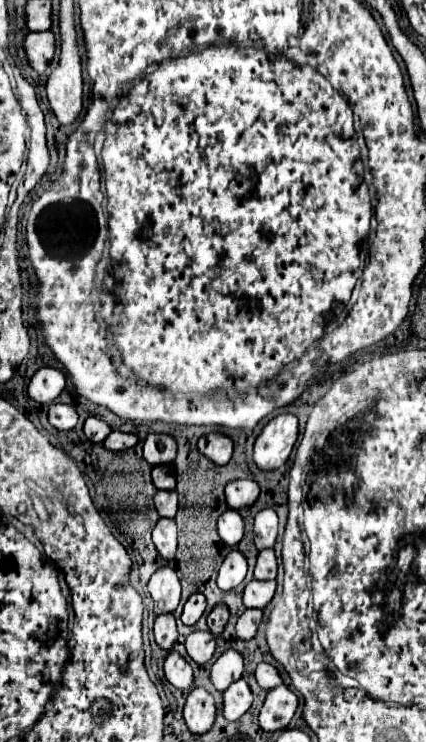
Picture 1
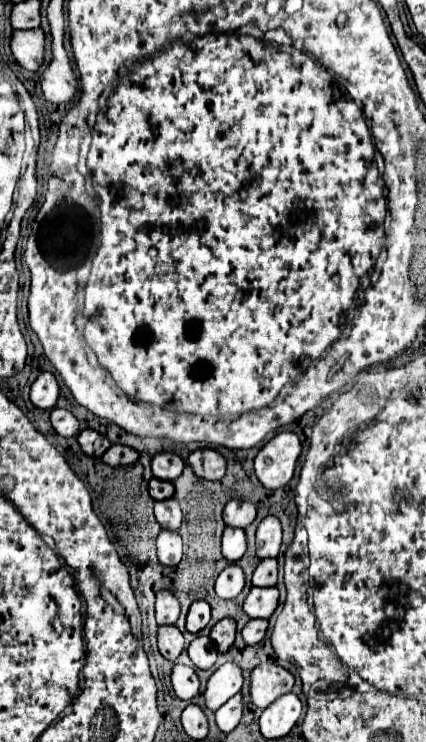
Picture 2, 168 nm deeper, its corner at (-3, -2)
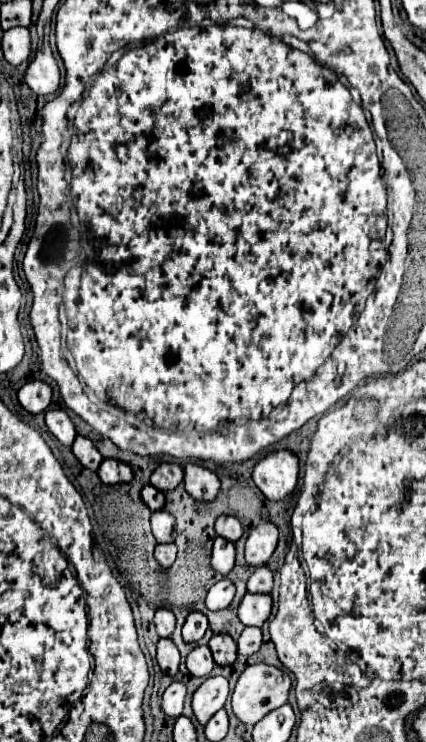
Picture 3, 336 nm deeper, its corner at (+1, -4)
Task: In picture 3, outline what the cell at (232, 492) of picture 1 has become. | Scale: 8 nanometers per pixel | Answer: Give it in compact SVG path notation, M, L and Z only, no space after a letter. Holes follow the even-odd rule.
M222 515L222 517L216 519L214 531L216 531L218 537L236 543L242 537L242 523L232 515Z

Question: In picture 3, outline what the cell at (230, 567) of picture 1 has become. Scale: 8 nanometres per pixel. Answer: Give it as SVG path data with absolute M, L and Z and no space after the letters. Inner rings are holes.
M220 579L218 583L214 583L206 595L206 607L210 611L220 611L226 609L230 605L234 597L234 583L230 579Z

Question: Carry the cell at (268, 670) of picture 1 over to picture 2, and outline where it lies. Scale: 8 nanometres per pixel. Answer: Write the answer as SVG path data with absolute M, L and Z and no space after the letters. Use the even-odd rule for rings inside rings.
M276 663L258 665L252 671L252 679L250 679L252 701L260 709L266 709L274 699L292 691L292 685L294 685L294 677L284 667Z

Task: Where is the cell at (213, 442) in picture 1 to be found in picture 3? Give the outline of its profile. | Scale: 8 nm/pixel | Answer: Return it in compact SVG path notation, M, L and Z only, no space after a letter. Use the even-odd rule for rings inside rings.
M188 463L184 467L184 487L196 501L214 501L220 489L220 481L212 471L196 463Z

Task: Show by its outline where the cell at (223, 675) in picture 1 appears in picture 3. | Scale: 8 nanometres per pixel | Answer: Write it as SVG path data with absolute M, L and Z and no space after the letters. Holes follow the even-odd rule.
M206 677L204 683L194 691L192 695L192 711L200 725L206 725L210 717L224 707L228 697L228 679L218 677Z

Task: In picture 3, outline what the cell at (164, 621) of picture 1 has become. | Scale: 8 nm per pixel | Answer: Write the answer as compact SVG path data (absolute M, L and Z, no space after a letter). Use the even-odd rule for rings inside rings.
M160 639L160 641L158 641L156 661L158 661L160 669L162 669L166 675L170 675L170 677L176 677L176 675L178 675L180 653L178 653L176 645L172 643L172 639Z

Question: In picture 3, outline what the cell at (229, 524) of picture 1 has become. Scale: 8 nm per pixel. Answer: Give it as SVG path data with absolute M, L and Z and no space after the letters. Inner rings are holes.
M216 539L214 547L212 547L212 555L210 555L210 563L214 567L216 573L220 575L228 575L234 567L234 557L236 557L236 549L234 543L226 543L226 539Z

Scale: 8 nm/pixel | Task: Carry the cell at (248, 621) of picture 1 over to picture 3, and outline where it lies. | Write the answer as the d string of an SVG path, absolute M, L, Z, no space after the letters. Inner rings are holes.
M246 627L238 641L240 655L254 655L262 645L262 631L258 627Z

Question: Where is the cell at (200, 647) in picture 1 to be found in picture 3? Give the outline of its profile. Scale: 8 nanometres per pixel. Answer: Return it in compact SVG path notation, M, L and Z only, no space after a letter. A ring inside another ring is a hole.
M206 645L192 649L190 655L186 657L186 667L188 667L190 675L208 677L208 673L210 673L212 667L214 667L214 659L212 659L210 649L208 649Z

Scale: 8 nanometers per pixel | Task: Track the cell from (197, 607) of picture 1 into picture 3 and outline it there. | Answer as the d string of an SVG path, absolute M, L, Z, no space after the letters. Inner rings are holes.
M192 611L188 617L186 617L186 623L182 627L182 637L186 643L196 643L204 637L208 629L208 619L204 613L198 613L198 611Z

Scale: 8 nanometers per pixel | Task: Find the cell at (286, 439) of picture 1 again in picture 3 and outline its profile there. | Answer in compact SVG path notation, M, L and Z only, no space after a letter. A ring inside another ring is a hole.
M284 449L272 451L256 463L252 479L266 499L282 501L296 489L298 457Z

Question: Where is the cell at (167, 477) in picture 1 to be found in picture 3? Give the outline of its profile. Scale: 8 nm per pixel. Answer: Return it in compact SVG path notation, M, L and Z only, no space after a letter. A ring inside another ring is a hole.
M146 485L142 489L142 501L148 505L150 511L158 511L158 509L164 507L164 495L162 495L162 491L154 489L152 485Z

